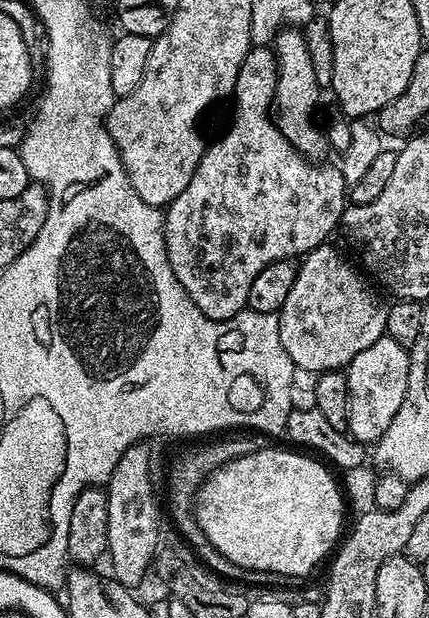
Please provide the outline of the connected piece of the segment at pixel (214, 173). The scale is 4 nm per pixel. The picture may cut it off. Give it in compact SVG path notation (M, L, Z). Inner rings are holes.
M267 46L252 47L238 70L231 95L235 100L235 117L227 133L216 144L206 145L193 178L189 178L189 186L165 208L163 237L169 266L189 298L193 298L197 310L214 320L228 320L247 308L249 286L253 286L253 278L265 266L278 260L294 261L328 243L331 231L340 227L343 210L349 204L349 186L338 167L308 160L281 134L271 113L277 78L274 51Z

